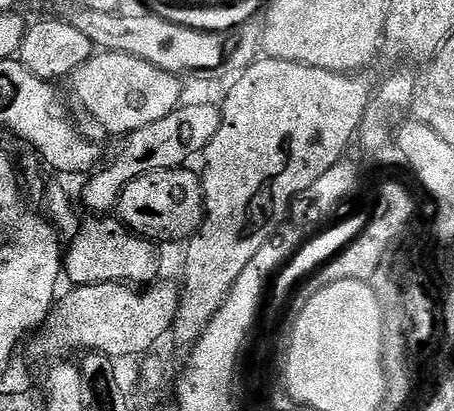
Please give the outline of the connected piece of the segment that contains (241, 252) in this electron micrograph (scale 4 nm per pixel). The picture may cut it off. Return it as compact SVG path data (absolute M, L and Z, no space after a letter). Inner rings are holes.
M270 58L256 59L255 63L250 64L246 70L238 73L234 77L235 85L227 92L227 97L221 100L221 111L219 114L219 129L217 134L213 134L213 138L208 142L207 147L201 153L203 159L203 172L201 171L201 187L203 190L203 207L202 216L198 221L199 229L191 236L191 241L187 244L187 253L183 256L183 284L179 288L179 305L175 314L175 322L171 325L170 335L175 336L175 340L184 346L190 346L196 340L201 338L201 334L205 330L205 326L209 324L213 318L213 314L217 312L220 305L223 304L224 297L227 296L229 290L235 285L237 274L241 274L241 270L245 270L245 266L249 264L249 258L253 258L253 254L257 254L257 250L262 246L265 239L265 231L263 227L271 220L275 208L282 209L284 205L295 199L309 186L313 186L313 182L317 182L317 178L321 178L321 174L325 174L335 164L340 163L343 151L347 148L347 143L351 139L356 139L357 133L360 131L364 116L367 115L369 101L367 101L367 88L359 81L360 77L355 74L346 72L330 72L328 68L314 68L313 66L305 66L297 62L285 62L284 60L272 60Z

